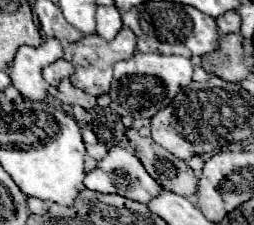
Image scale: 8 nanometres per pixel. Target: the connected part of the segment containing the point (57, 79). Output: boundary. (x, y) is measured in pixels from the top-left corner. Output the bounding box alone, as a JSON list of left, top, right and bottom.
[42,60,74,86]

